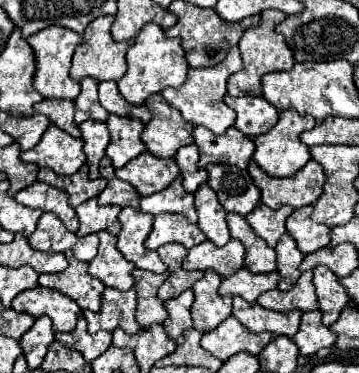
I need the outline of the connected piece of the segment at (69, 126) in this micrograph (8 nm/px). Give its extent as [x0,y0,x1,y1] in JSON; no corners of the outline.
[35,99,81,137]

